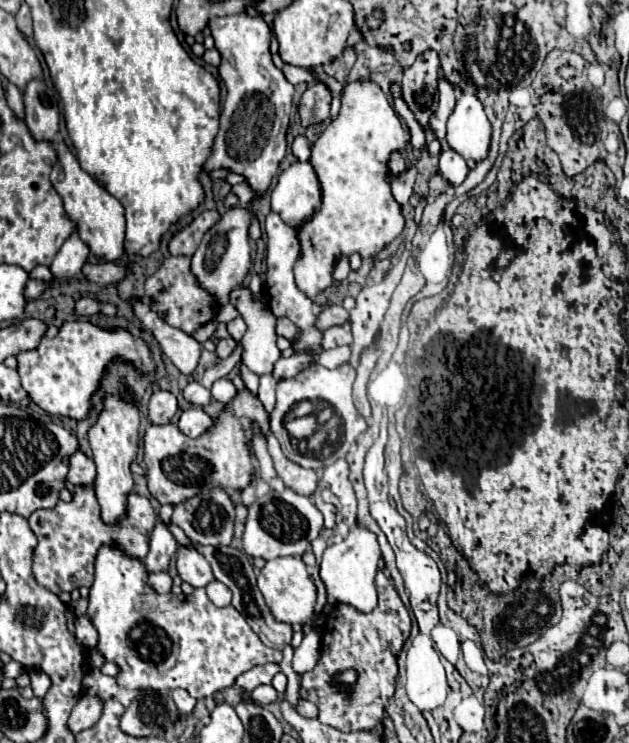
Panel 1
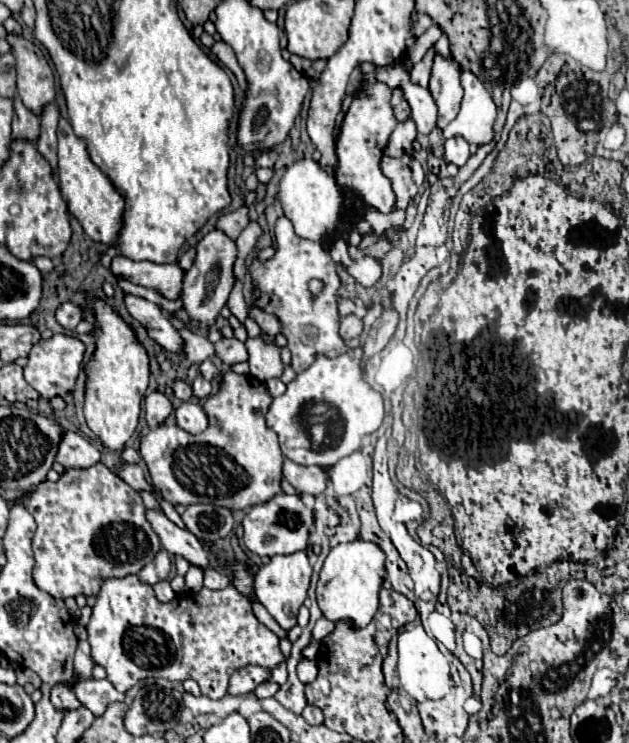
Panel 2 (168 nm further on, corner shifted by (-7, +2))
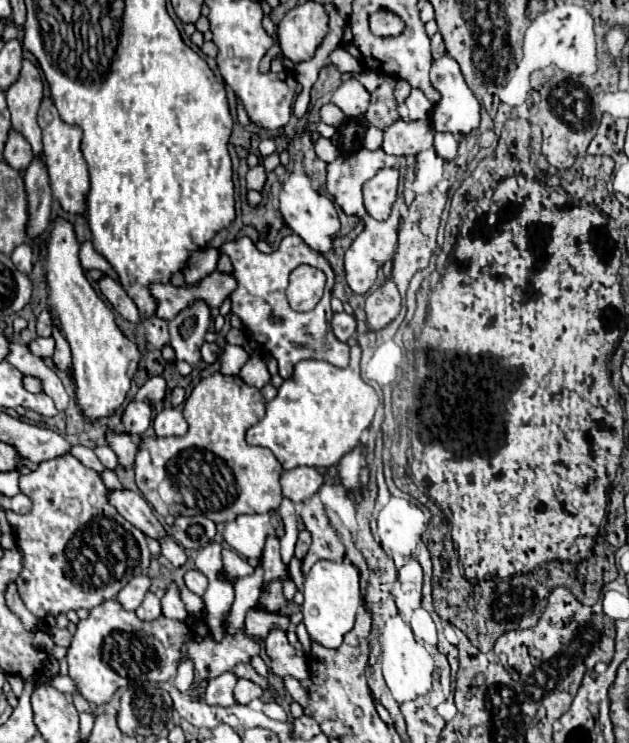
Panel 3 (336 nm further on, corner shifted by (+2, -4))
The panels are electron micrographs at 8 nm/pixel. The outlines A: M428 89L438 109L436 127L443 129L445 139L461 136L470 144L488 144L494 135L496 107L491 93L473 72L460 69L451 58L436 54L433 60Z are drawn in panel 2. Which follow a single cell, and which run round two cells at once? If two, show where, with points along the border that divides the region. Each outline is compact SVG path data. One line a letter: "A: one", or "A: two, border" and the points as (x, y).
A: two, border (460, 69), (459, 82), (463, 93), (459, 109), (444, 129)

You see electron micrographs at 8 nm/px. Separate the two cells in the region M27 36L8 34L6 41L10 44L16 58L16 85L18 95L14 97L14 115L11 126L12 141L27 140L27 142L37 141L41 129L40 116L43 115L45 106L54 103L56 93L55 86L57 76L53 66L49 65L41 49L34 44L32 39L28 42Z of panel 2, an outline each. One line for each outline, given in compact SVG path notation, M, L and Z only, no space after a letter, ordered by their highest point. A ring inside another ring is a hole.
M8 34L6 41L10 44L13 54L16 58L16 85L18 89L18 98L21 99L23 105L34 114L40 117L43 115L45 106L54 103L56 93L55 86L57 83L57 76L53 66L49 65L41 49L34 44L32 39L28 42L25 40L27 36L19 36Z
M18 96L14 97L14 115L11 126L12 141L27 140L27 142L37 141L41 129L40 117L34 116L29 111Z

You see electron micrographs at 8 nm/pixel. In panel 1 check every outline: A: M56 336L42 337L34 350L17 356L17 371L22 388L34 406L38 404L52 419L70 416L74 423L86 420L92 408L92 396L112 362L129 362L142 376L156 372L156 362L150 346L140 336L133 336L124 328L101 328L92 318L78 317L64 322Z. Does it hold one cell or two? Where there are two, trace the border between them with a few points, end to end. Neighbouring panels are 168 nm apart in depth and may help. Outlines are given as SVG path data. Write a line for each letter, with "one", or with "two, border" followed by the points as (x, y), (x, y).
A: one

